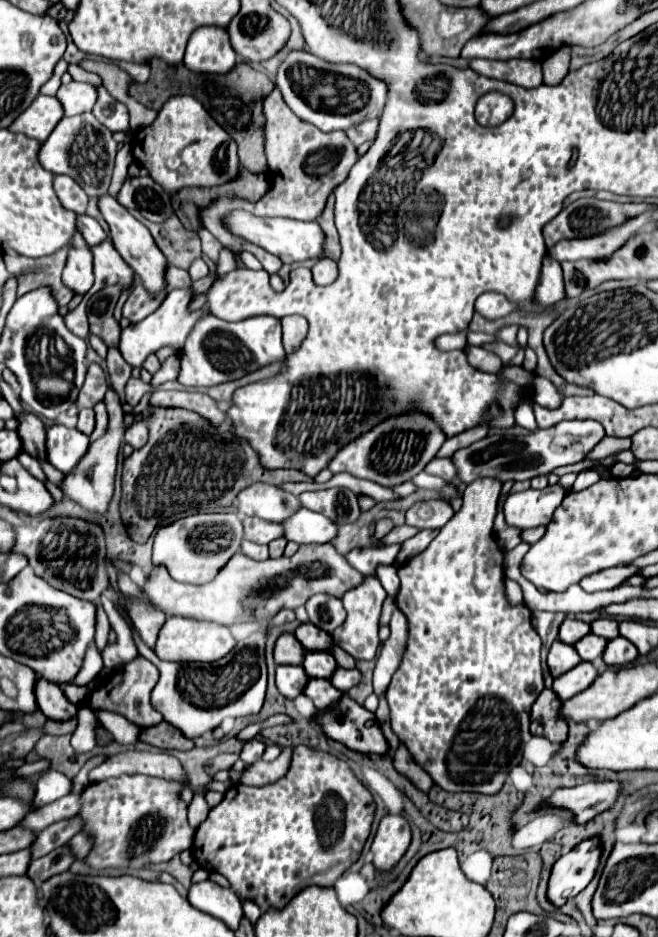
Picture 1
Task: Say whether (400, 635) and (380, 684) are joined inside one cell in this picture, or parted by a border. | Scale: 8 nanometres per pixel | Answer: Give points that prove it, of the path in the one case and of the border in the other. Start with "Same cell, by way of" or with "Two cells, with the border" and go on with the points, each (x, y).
Same cell, by way of (386, 660)

